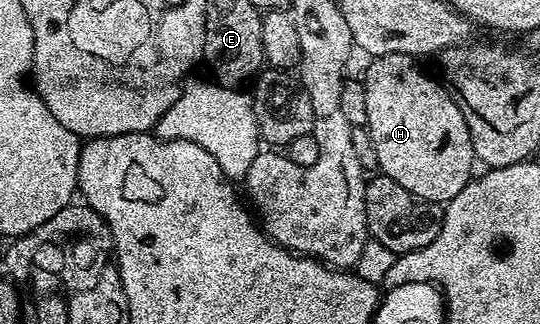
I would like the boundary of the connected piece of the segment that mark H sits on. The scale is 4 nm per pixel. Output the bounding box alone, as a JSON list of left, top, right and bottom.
[363,53,475,203]

